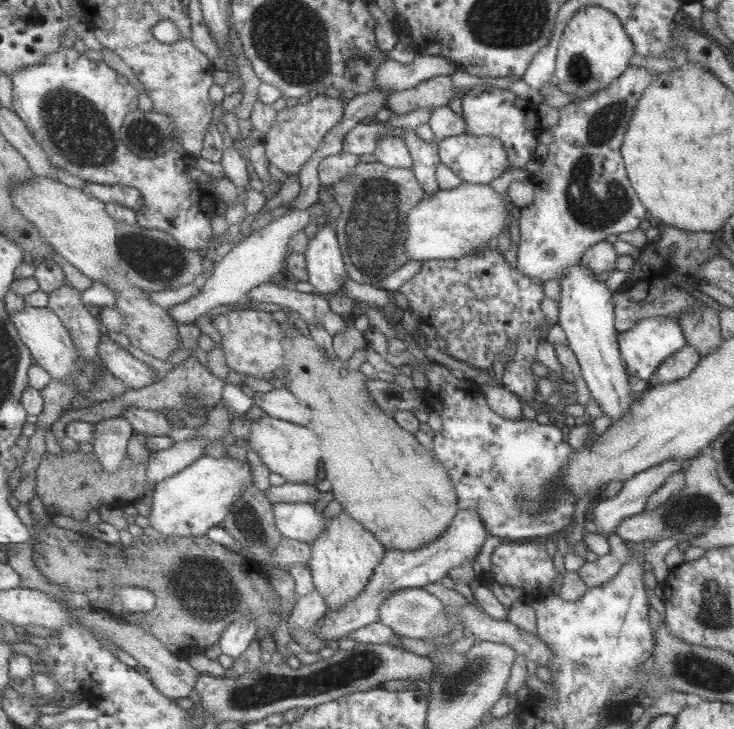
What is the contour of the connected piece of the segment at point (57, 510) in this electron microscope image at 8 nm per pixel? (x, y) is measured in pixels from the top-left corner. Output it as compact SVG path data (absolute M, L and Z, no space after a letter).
M77 451L69 456L44 456L43 464L37 472L37 494L43 502L49 516L65 515L75 519L79 526L85 524L91 510L97 510L104 504L119 502L135 502L153 490L149 481L149 459L133 465L127 457L125 462L115 471L106 472L103 463L95 452L83 454Z

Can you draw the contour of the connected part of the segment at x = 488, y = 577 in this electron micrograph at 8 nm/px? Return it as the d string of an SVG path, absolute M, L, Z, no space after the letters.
M533 541L523 542L500 542L495 546L490 554L491 566L486 572L478 576L482 584L485 584L487 590L494 594L499 603L503 605L503 610L508 612L513 600L520 594L527 594L527 598L535 598L535 587L539 590L547 590L557 578L557 571L551 563L551 559L545 553L544 545Z

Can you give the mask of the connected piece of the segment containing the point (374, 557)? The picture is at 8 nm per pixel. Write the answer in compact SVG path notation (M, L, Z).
M344 509L330 519L327 530L313 544L313 560L309 563L312 569L317 591L327 600L327 607L333 613L345 607L357 598L369 584L383 556L383 545L379 539L357 522Z

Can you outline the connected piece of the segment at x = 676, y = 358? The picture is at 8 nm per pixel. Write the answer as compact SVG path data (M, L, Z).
M689 345L681 347L677 352L661 361L655 369L655 376L651 383L669 384L685 378L701 358Z

